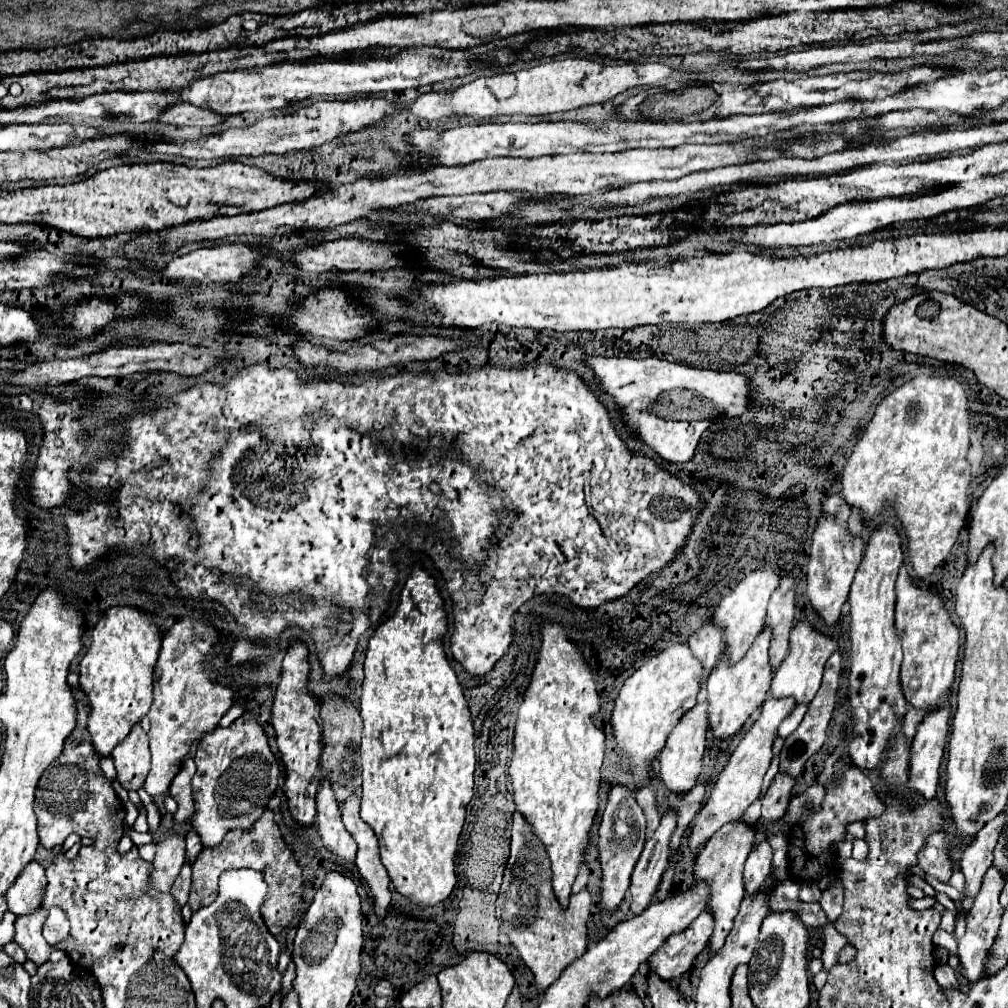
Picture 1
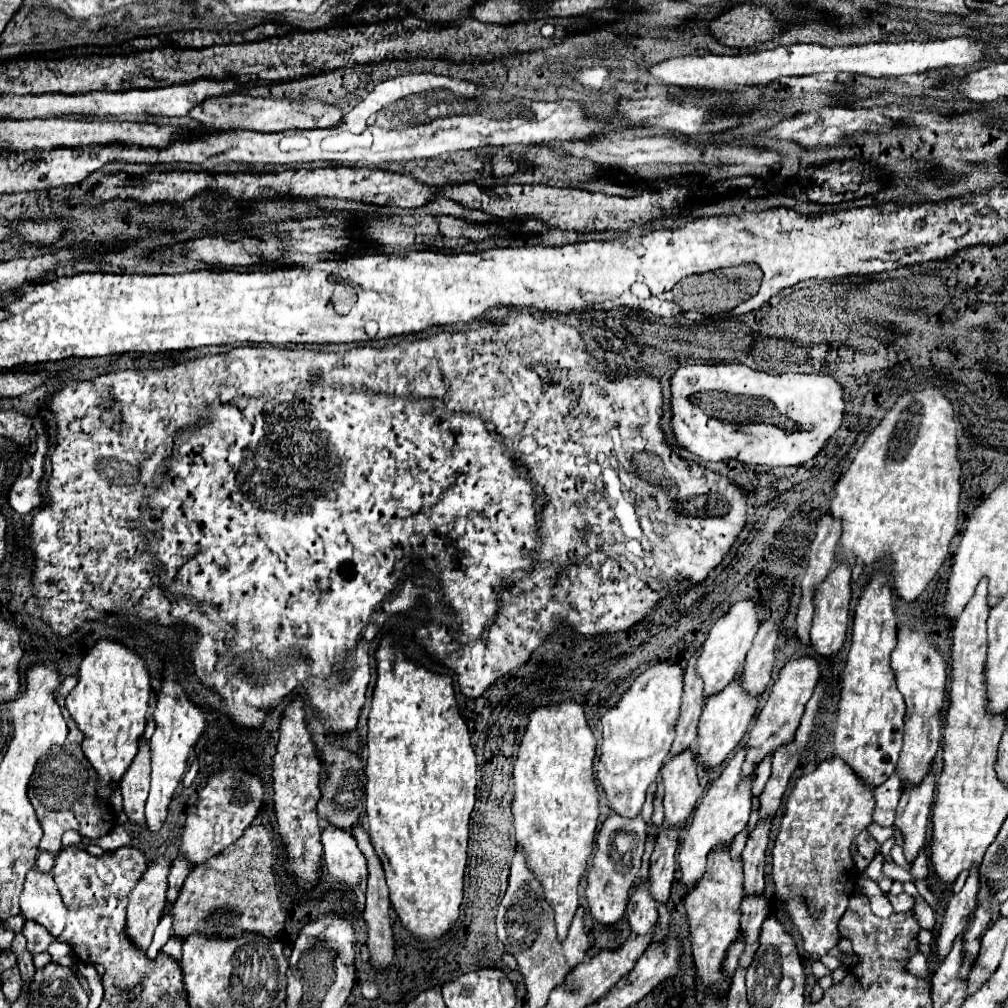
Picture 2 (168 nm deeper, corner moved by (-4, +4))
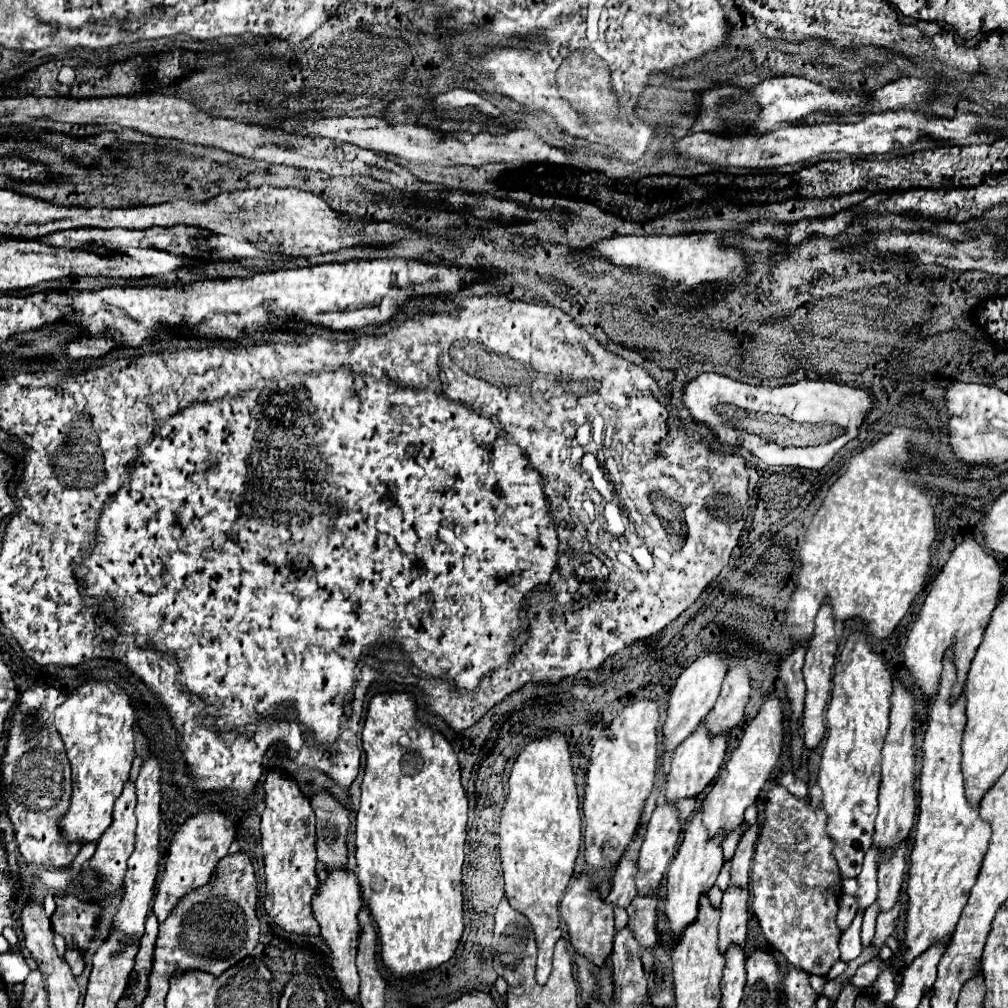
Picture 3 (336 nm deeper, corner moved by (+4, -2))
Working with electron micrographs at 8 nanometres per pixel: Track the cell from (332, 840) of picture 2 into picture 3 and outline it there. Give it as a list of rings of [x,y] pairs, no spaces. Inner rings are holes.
[[[344,869],[326,871],[326,879],[320,881],[316,901],[312,901],[314,917],[320,923],[320,933],[324,943],[328,945],[330,953],[325,965],[332,970],[332,979],[338,982],[339,989],[346,999],[356,999],[360,986],[360,978],[356,967],[356,949],[360,939],[360,925],[358,925],[358,911],[362,909],[358,881],[352,873]]]

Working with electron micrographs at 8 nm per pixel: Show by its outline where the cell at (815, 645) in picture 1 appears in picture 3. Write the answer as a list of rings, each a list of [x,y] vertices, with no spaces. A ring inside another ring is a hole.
[[[770,695],[764,701],[760,713],[748,723],[740,745],[732,751],[730,759],[720,771],[720,777],[712,781],[712,787],[702,801],[702,823],[708,827],[708,835],[730,835],[744,821],[744,811],[758,803],[760,791],[764,789],[774,765],[778,763],[782,739],[782,701]]]

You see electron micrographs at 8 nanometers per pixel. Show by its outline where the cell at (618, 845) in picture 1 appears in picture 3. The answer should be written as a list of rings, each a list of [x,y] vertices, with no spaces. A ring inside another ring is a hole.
[[[586,875],[572,881],[570,889],[566,891],[564,899],[560,901],[560,917],[568,927],[568,937],[572,949],[586,957],[596,967],[602,967],[612,953],[612,941],[614,941],[614,911],[612,905],[600,899],[600,895],[588,885]]]

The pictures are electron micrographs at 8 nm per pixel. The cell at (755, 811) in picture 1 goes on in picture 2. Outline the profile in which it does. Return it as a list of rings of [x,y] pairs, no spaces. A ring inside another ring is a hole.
[[[748,829],[740,831],[740,833],[734,837],[734,843],[732,843],[732,859],[738,859],[738,857],[740,857],[740,851],[744,849],[746,839],[748,839]]]

